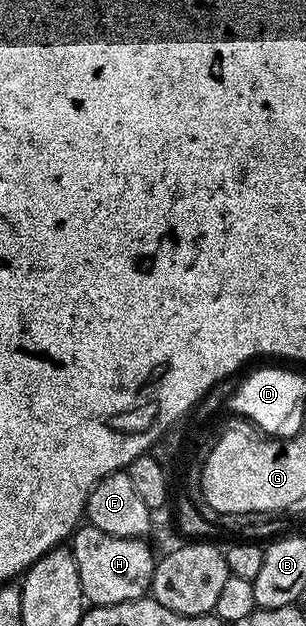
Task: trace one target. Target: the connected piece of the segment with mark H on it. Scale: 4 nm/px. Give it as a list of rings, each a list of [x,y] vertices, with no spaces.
[[[89,523],[75,529],[72,534],[72,548],[76,571],[80,571],[83,598],[91,606],[97,607],[135,601],[147,596],[154,574],[156,553],[153,553],[146,543],[137,537],[108,535]]]

